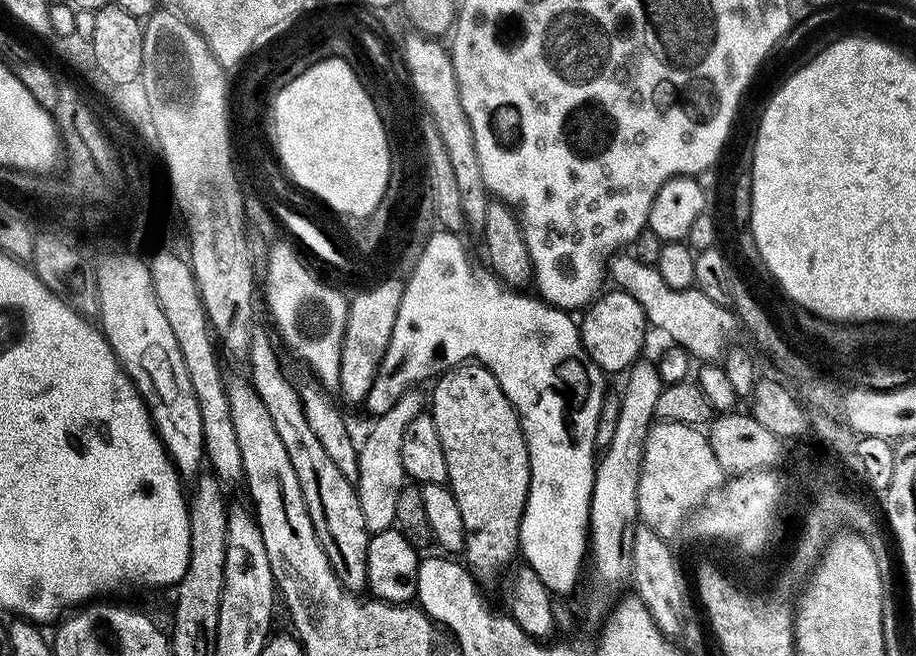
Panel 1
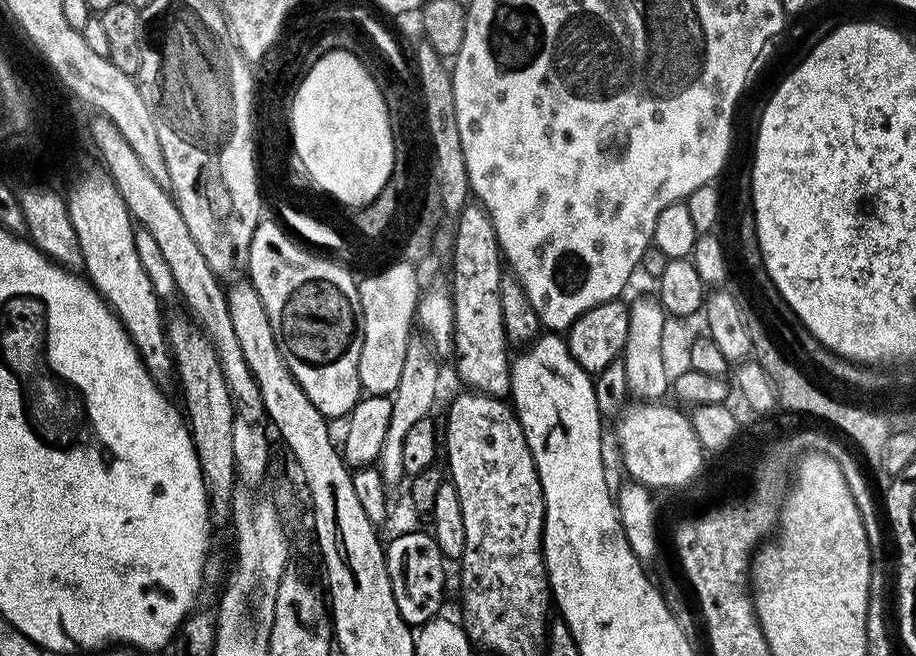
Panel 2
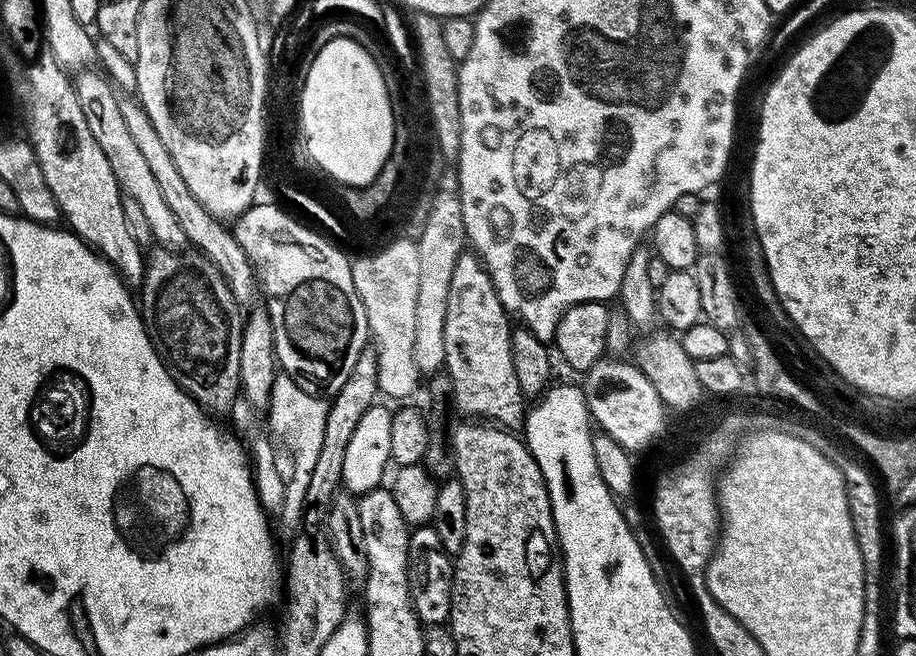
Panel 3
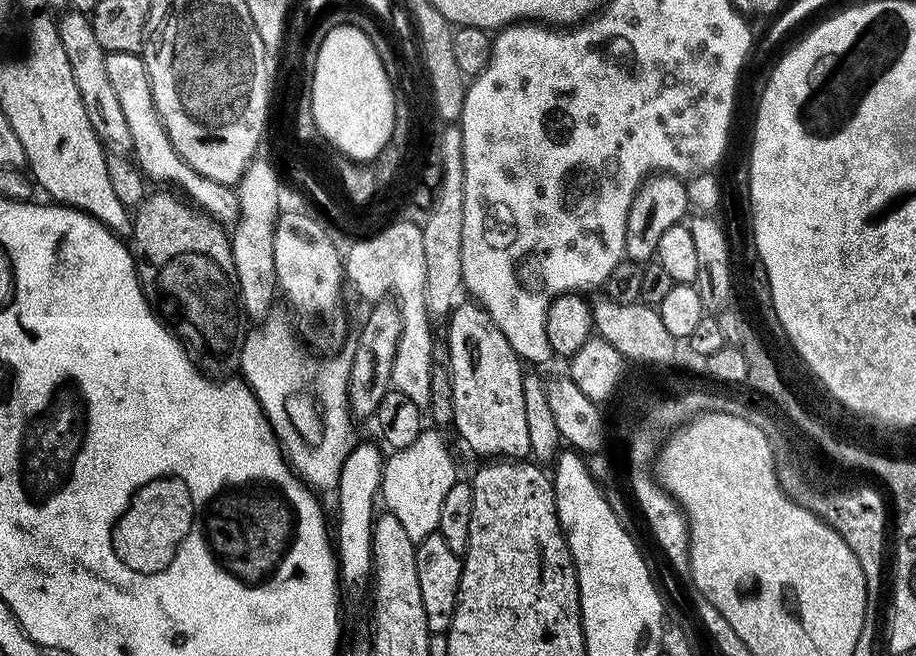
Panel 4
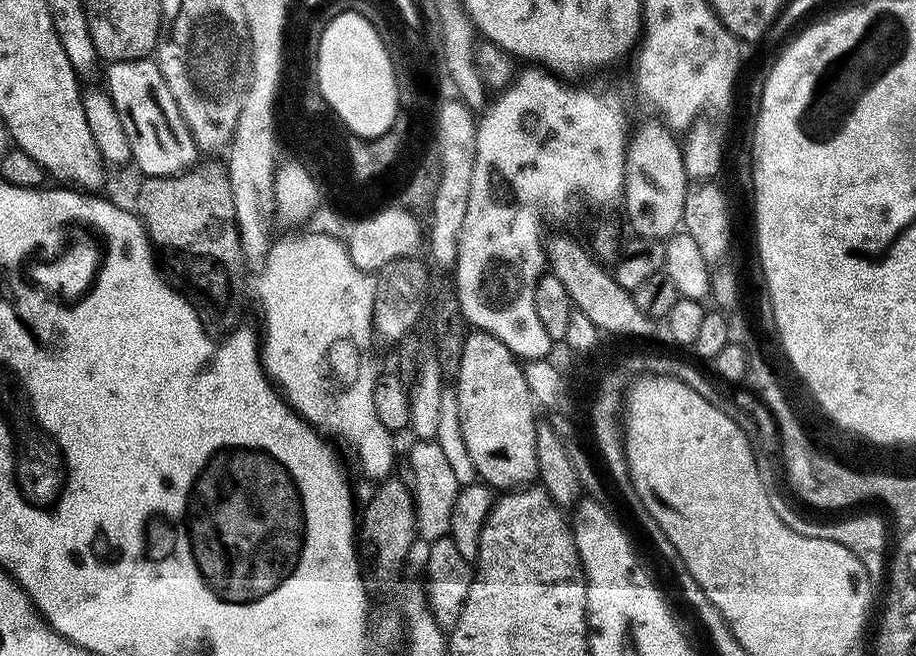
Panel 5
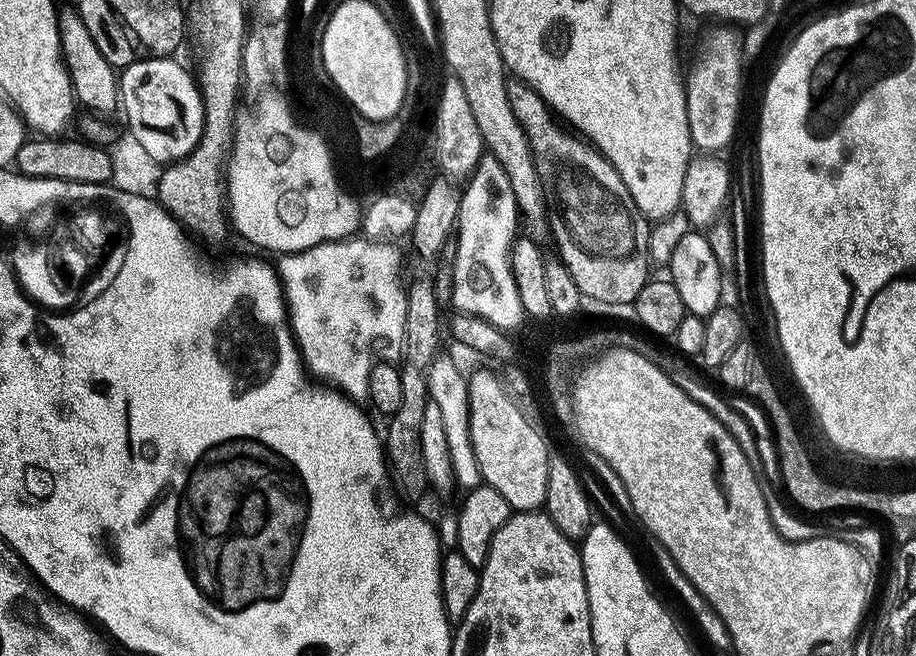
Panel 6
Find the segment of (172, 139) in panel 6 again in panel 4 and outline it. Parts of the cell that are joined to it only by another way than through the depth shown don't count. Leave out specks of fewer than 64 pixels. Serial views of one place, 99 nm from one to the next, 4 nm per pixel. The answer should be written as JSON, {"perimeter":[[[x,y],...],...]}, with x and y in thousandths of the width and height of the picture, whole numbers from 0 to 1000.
{"perimeter":[[[145,79],[118,81],[116,113],[123,130],[124,143],[132,157],[138,192],[141,194],[144,238],[148,253],[163,276],[192,280],[207,299],[205,300],[226,328],[239,337],[247,348],[257,346],[262,332],[262,314],[259,291],[250,280],[234,276],[216,265],[214,259],[198,241],[189,226],[184,207],[180,203],[179,189],[167,159],[166,139],[162,128],[162,108],[154,84]]]}

